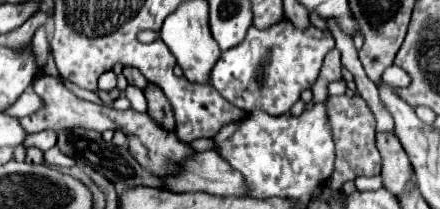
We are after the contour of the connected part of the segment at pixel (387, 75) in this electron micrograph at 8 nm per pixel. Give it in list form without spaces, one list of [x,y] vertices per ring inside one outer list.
[[[389,66],[383,72],[383,82],[391,84],[393,88],[403,88],[403,86],[409,84],[409,74],[403,68],[399,68],[399,66]]]

